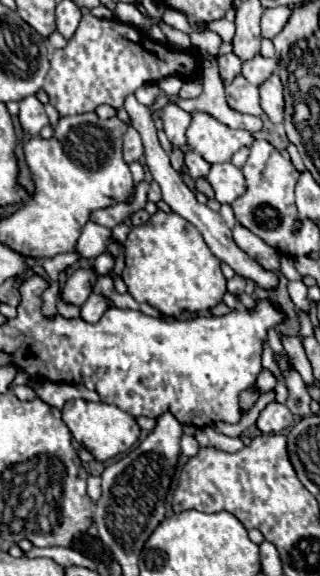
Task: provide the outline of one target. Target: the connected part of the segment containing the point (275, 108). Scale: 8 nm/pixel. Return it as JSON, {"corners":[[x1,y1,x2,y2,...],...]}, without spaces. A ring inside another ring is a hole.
{"corners":[[274,73,260,85,260,107,270,117,272,123,282,123,284,119,284,89,280,77]]}

